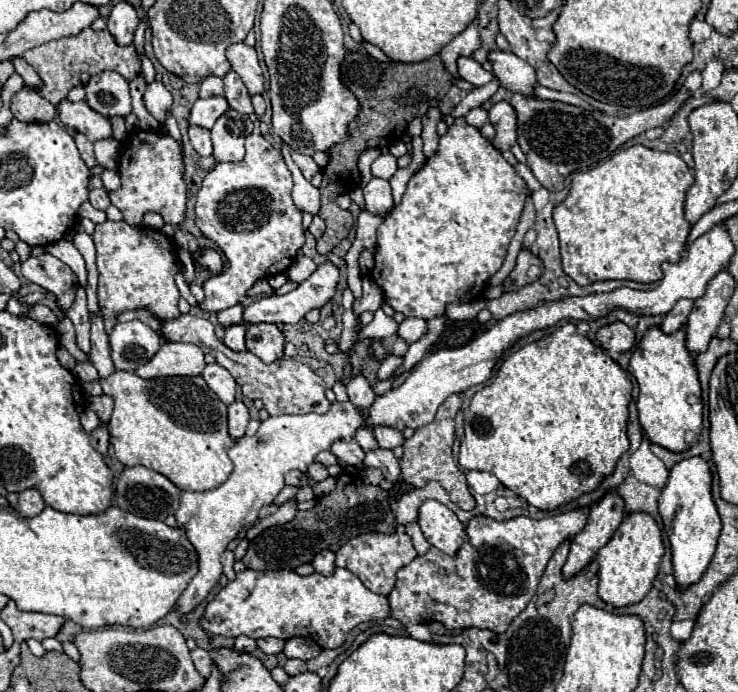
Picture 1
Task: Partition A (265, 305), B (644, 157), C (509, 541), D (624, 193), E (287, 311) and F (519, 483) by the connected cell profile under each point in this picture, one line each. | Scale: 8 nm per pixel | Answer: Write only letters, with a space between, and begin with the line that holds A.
A E
B D
C
F

